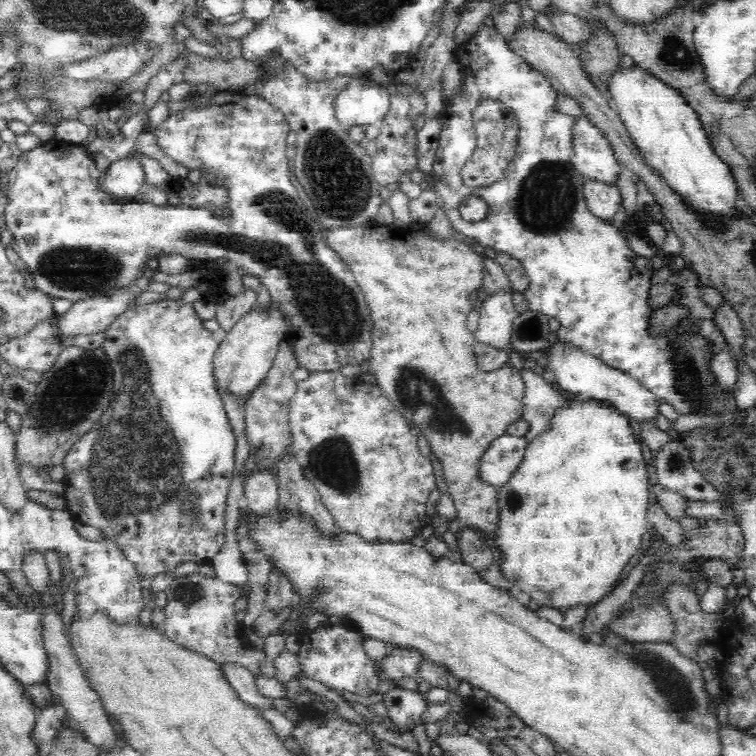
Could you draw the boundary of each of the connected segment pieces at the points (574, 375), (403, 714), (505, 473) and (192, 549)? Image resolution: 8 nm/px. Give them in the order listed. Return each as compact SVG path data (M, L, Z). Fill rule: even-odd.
M554 344L549 356L549 368L553 369L555 380L562 390L572 394L586 394L590 398L604 401L626 415L636 427L640 424L654 424L660 416L659 400L653 392L646 390L630 375L611 369L596 358L578 352L578 349L560 349Z
M399 686L383 694L382 702L387 706L390 718L396 726L410 725L424 714L429 702L426 693L408 690Z
M506 433L496 438L482 457L481 477L498 489L506 485L523 461L526 447L525 437Z
M162 300L147 304L132 304L122 314L115 318L114 322L104 330L100 348L104 351L112 369L112 380L114 388L110 392L112 400L110 406L103 412L102 418L93 424L92 430L82 435L78 442L72 446L65 456L65 503L68 514L75 520L85 525L97 528L103 538L113 540L120 548L124 557L134 566L141 578L154 578L157 574L171 575L176 568L185 562L203 564L214 559L224 547L225 530L225 508L227 506L227 488L235 473L235 438L226 411L224 402L214 388L212 379L212 354L218 348L217 339L214 339L213 332L205 327L204 320L198 317L192 303L180 302L178 300ZM187 487L198 487L202 494L202 526L191 526L191 522L185 522L176 514L176 506L179 506Z

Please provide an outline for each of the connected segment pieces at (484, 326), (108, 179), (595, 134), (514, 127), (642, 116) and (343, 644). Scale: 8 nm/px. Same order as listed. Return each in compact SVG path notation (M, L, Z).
M501 289L487 294L477 311L479 323L475 333L476 339L507 349L510 346L510 328L518 315L513 305L513 291Z
M128 155L116 160L103 174L101 186L110 194L115 194L120 200L139 199L139 192L145 184L145 170L142 159Z
M584 115L574 116L570 133L573 146L569 162L574 168L581 172L584 178L615 182L621 168L597 125L592 124Z
M482 99L472 110L472 121L476 131L477 148L462 167L464 185L470 188L485 187L502 178L506 166L515 158L519 142L519 120L515 112L501 100Z
M620 61L608 71L606 86L603 89L610 96L611 104L625 124L642 157L666 179L674 192L681 194L694 210L706 211L713 216L726 215L728 218L734 215L738 190L732 171L714 151L697 111L689 105L680 90L674 89L666 83L666 80L658 78L640 64L634 63L632 68L628 68L620 64Z
M339 624L320 627L310 634L302 635L299 638L301 649L298 656L303 666L302 674L312 680L323 682L338 692L347 690L360 696L374 693L379 682L374 663L362 647L364 641L365 639L356 632Z

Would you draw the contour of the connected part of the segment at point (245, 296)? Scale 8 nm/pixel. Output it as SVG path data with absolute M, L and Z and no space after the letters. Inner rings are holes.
M248 286L242 292L229 296L222 304L217 305L216 316L220 326L227 332L246 314L256 308L258 294Z

